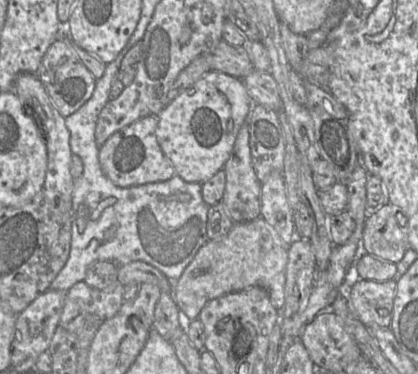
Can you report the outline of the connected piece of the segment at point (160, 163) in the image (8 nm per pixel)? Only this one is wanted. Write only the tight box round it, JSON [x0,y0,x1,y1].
[100,116,176,187]

